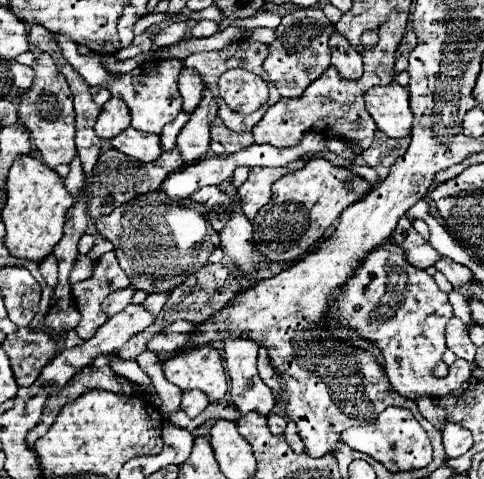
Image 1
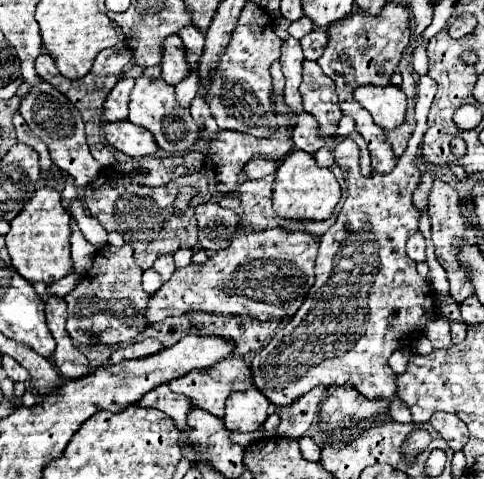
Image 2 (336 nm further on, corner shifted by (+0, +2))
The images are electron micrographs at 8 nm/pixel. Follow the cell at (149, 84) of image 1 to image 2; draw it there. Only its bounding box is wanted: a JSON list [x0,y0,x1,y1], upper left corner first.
[128,66,198,154]

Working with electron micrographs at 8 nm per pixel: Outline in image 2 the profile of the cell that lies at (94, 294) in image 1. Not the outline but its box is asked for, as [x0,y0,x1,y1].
[66,244,148,344]

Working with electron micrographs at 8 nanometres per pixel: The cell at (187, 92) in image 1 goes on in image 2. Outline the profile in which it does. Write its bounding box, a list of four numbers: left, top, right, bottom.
[160,36,190,86]

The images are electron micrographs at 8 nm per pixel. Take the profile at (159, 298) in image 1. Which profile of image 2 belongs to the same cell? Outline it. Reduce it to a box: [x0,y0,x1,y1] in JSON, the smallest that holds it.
[174,248,192,268]

